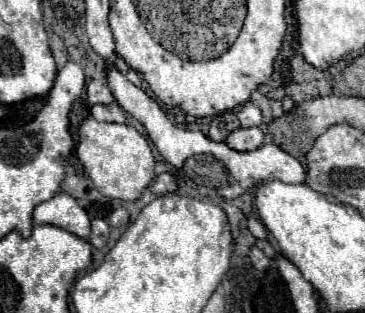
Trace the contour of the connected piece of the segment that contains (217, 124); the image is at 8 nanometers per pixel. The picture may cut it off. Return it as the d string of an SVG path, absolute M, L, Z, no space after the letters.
M233 111L221 113L221 115L213 117L211 129L209 129L209 137L211 137L213 141L225 141L225 137L227 137L233 129L237 129L237 127L239 127L239 121L237 121L237 117L235 117Z

